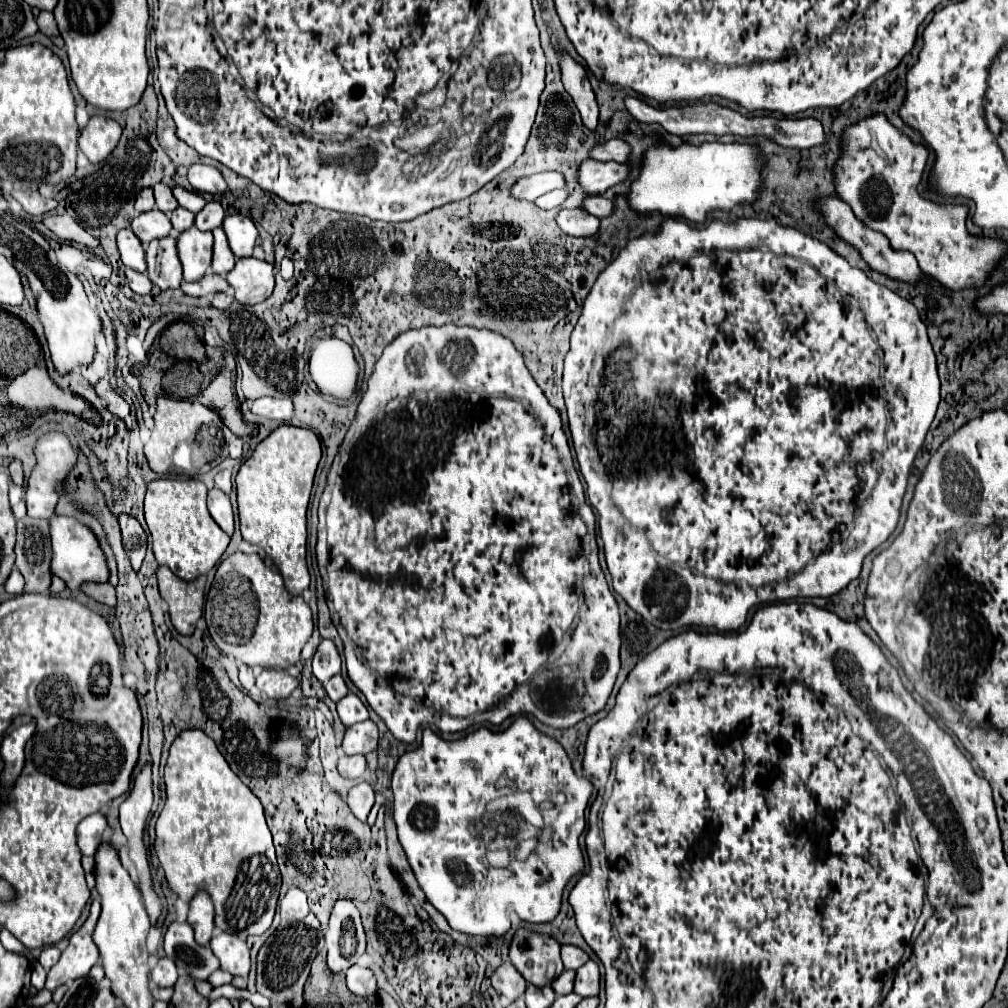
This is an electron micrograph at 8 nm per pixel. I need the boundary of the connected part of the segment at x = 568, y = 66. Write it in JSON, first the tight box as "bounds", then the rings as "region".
{"bounds":[559,49,599,129],"region":[[[559,49],[559,67],[561,67],[563,85],[565,85],[567,93],[573,97],[573,101],[583,117],[583,123],[589,129],[595,129],[597,121],[599,121],[599,109],[597,109],[595,93],[591,89],[585,67],[581,63],[577,63],[573,57],[569,57],[569,53],[565,49]]]}

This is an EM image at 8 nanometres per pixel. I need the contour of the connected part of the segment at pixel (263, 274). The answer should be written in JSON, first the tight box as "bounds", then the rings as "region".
{"bounds":[227,257,273,305],"region":[[[243,257],[227,275],[229,285],[235,289],[235,299],[243,305],[265,301],[273,293],[273,265],[255,257]]]}

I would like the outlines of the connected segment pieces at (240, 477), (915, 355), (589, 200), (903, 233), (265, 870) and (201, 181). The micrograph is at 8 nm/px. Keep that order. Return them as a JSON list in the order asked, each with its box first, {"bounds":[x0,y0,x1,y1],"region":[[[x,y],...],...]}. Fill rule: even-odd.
[{"bounds":[235,425,321,595],"region":[[[279,425],[255,447],[253,455],[241,465],[235,477],[241,535],[245,541],[259,545],[267,557],[273,559],[283,575],[287,591],[293,595],[301,595],[301,591],[309,587],[305,563],[305,513],[319,459],[321,443],[311,429]]]},{"bounds":[562,219,939,631],"region":[[[667,219],[663,221],[663,229],[657,235],[643,235],[639,239],[633,239],[619,253],[619,257],[613,263],[609,263],[609,267],[599,274],[589,297],[583,303],[582,310],[571,334],[570,349],[564,360],[562,377],[563,396],[569,413],[569,431],[573,437],[573,449],[579,461],[579,471],[587,483],[587,499],[599,517],[599,529],[605,545],[607,567],[613,577],[613,589],[625,599],[625,603],[635,613],[639,613],[643,619],[647,619],[659,629],[681,629],[687,625],[703,625],[703,627],[715,627],[719,631],[737,631],[739,627],[745,625],[747,615],[755,605],[759,607],[765,603],[787,601],[797,597],[831,597],[859,577],[863,559],[877,545],[881,545],[897,527],[899,509],[907,489],[915,455],[923,447],[925,435],[931,427],[931,421],[939,405],[939,377],[935,367],[935,353],[927,339],[927,327],[921,321],[919,311],[915,309],[913,303],[889,291],[887,287],[871,281],[861,269],[851,267],[825,243],[805,237],[795,229],[781,227],[775,221],[739,219],[737,223],[731,225],[713,221],[709,227],[697,231],[683,221]],[[725,323],[733,327],[737,325],[741,331],[723,329]],[[879,349],[883,351],[883,367],[885,367],[883,377],[881,377]],[[637,399],[643,403],[659,401],[661,407],[645,409],[639,419],[631,419],[631,435],[625,435],[625,441],[605,441],[611,439],[613,433],[599,433],[599,423],[619,421],[619,429],[623,429],[625,415],[629,419],[631,405]],[[587,405],[593,405],[589,409],[589,423],[591,425],[595,423],[593,427],[589,427],[589,443],[593,447],[587,445],[587,427],[585,427]],[[595,449],[613,449],[613,477],[617,477],[617,481],[613,481],[613,477],[607,477],[607,469]]]},{"bounds":[583,195,613,219],"region":[[[593,195],[593,197],[585,197],[583,201],[583,209],[600,219],[611,215],[613,212],[613,203],[601,195]]]},{"bounds":[835,115,1005,291],"region":[[[885,115],[863,119],[845,129],[843,155],[835,165],[837,193],[867,227],[881,231],[893,249],[911,251],[923,273],[953,291],[981,285],[1005,253],[1005,245],[995,239],[971,237],[965,229],[967,207],[935,205],[919,195],[917,187],[927,155],[929,151],[923,145],[911,143]]]},{"bounds":[155,729,281,933],"region":[[[197,729],[183,731],[171,745],[171,753],[165,765],[165,787],[167,787],[167,801],[163,805],[161,815],[157,817],[155,825],[155,853],[165,871],[169,889],[185,903],[189,903],[199,891],[207,891],[213,905],[215,905],[215,927],[225,933],[239,933],[253,927],[249,923],[255,901],[269,901],[263,903],[265,917],[263,921],[255,921],[255,933],[265,933],[271,927],[275,905],[279,899],[281,889],[281,875],[275,859],[275,847],[271,841],[271,831],[265,823],[261,801],[249,791],[247,785],[239,781],[239,777],[229,769],[225,757],[221,757],[217,745],[211,737]],[[259,857],[259,877],[249,873],[247,863]]]},{"bounds":[187,163,227,193],"region":[[[201,163],[191,165],[187,177],[189,177],[189,183],[203,193],[223,193],[227,189],[227,183],[219,173],[219,169],[209,165],[201,165]]]}]

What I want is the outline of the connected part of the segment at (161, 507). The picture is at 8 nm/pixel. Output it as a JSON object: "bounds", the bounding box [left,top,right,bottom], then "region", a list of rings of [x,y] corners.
{"bounds":[145,478,229,581],"region":[[[194,478],[157,479],[147,485],[145,521],[153,537],[153,553],[159,565],[167,565],[183,581],[209,573],[225,553],[229,535],[221,533],[205,507],[207,487]]]}

